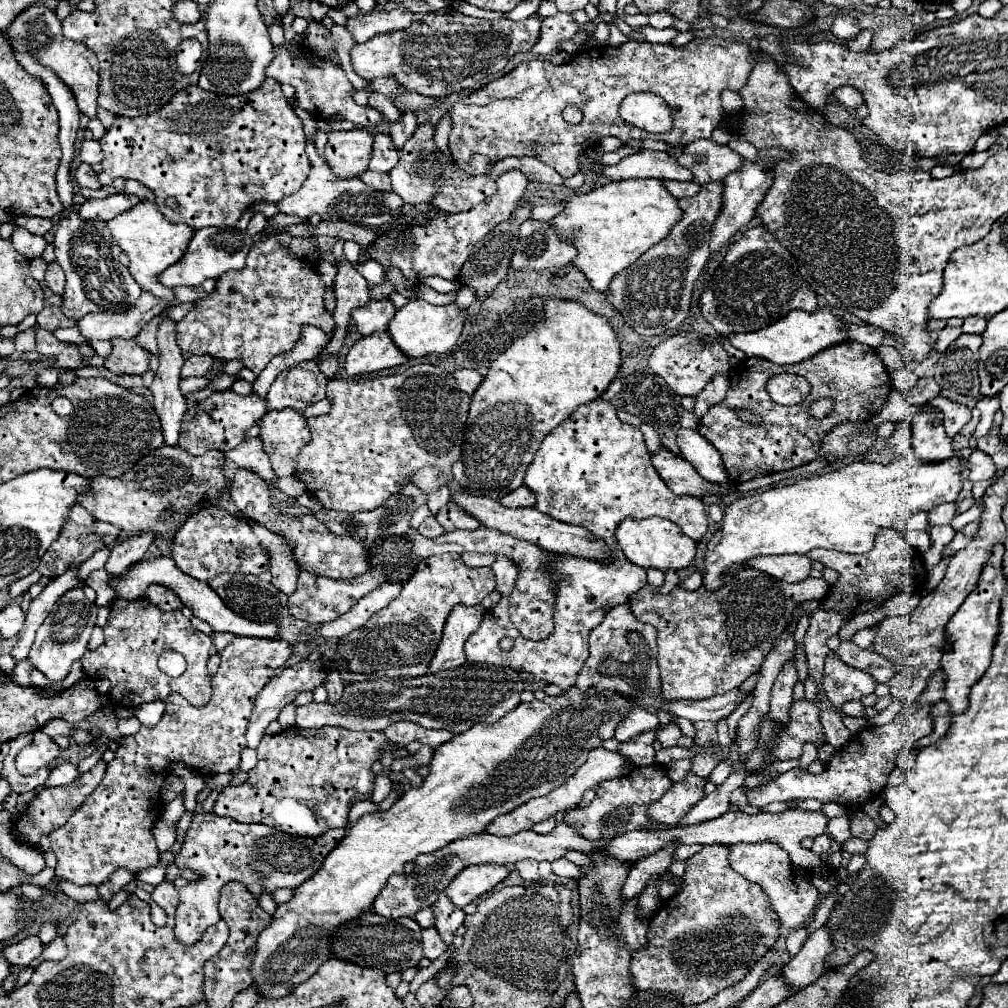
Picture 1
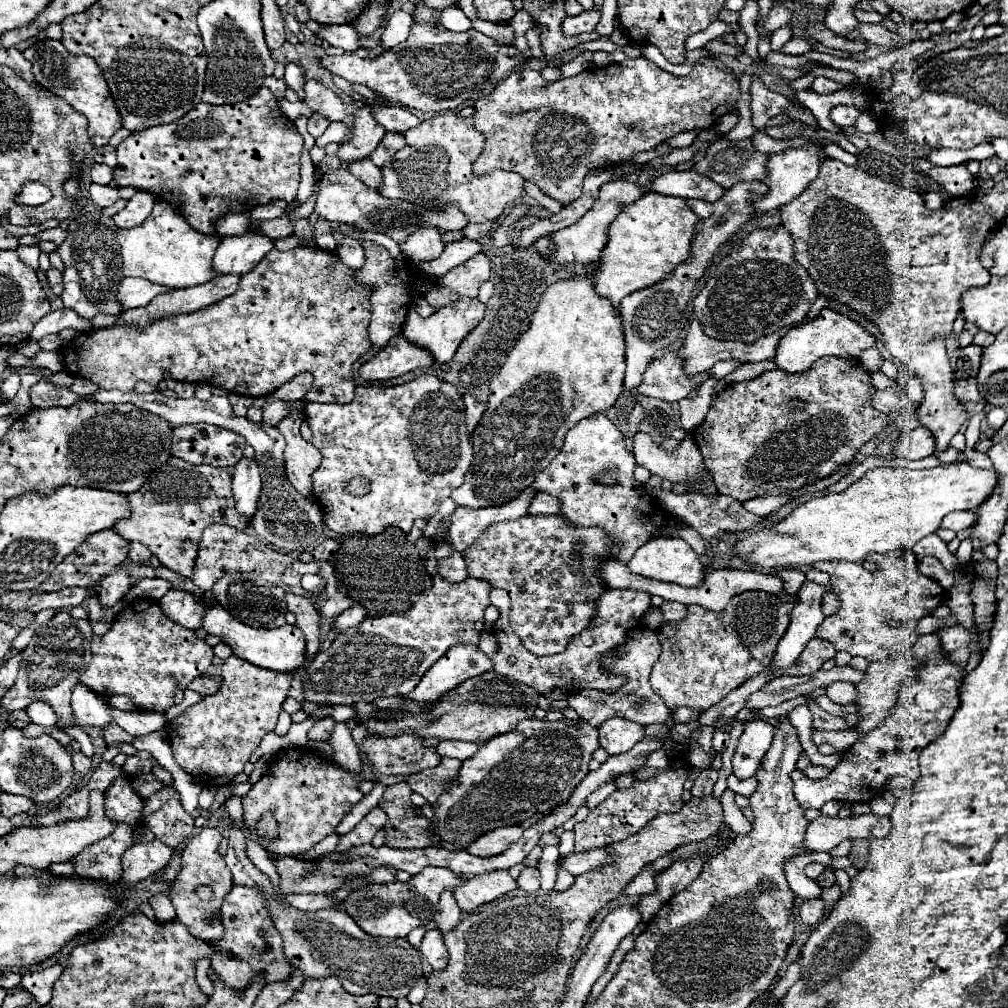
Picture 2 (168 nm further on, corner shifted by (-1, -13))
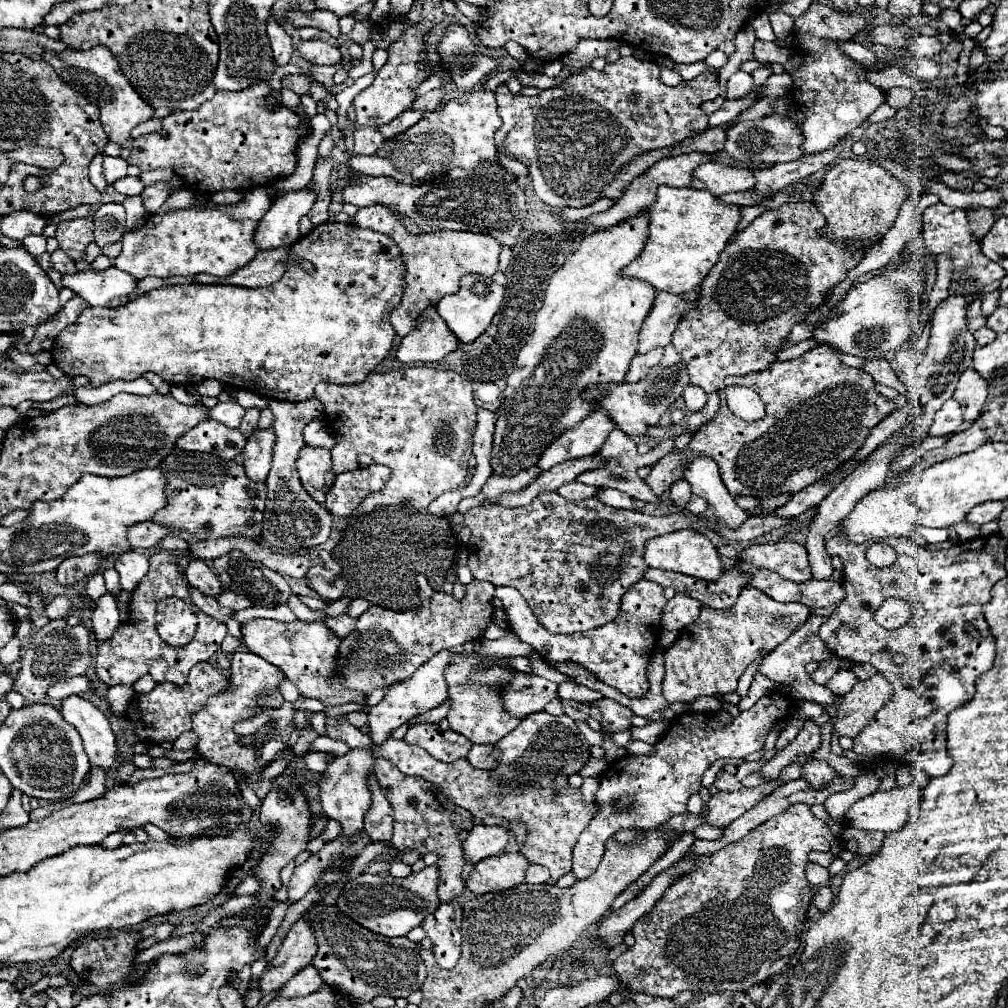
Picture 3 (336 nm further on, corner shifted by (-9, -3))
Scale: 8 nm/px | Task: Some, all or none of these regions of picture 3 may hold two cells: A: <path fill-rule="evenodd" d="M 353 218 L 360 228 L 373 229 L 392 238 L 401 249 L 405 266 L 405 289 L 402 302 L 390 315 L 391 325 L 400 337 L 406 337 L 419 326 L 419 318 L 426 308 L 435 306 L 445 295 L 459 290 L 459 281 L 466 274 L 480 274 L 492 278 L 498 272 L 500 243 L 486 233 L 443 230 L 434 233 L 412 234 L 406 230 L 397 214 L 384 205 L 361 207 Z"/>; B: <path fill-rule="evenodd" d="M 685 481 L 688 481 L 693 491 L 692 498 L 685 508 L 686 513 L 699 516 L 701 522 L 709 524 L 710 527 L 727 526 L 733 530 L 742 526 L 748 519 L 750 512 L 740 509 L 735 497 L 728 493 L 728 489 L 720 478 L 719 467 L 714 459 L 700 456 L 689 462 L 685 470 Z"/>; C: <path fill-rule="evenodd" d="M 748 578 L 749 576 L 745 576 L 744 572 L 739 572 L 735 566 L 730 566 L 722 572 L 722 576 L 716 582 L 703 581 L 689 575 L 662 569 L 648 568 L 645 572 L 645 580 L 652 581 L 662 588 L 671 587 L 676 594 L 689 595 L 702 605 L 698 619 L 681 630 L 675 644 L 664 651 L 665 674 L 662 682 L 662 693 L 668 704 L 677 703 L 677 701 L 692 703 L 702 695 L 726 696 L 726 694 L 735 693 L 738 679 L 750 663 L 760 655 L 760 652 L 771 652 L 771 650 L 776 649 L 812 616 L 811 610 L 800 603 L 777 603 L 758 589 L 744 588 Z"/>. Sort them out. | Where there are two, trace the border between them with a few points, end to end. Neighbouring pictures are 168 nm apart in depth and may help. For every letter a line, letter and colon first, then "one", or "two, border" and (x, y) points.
A: one
B: two, border (693, 494), (702, 497), (707, 502), (707, 508), (698, 515)
C: two, border (743, 587), (735, 601), (727, 608), (718, 609), (707, 605), (702, 606)

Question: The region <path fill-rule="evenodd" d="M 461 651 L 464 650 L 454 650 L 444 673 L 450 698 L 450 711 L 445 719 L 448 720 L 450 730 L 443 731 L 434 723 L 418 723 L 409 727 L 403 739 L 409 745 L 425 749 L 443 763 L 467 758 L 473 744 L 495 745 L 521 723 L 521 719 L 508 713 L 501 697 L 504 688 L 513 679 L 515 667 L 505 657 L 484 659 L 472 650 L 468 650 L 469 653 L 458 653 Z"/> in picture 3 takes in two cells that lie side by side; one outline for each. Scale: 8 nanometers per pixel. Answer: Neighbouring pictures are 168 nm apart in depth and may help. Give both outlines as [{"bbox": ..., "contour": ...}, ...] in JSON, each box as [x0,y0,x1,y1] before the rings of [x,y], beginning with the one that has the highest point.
[{"bbox":[444,650,521,745],"contour":[[[454,650],[444,673],[450,698],[450,711],[445,719],[451,731],[460,733],[470,743],[495,745],[521,723],[521,719],[508,713],[501,697],[504,688],[513,679],[515,667],[505,657],[484,659],[472,650],[458,653],[461,651],[464,650]]]},{"bbox":[403,722,473,763],"contour":[[[427,722],[409,727],[403,740],[409,745],[425,749],[437,761],[443,763],[467,758],[473,745],[460,733],[443,731],[438,724]]]}]

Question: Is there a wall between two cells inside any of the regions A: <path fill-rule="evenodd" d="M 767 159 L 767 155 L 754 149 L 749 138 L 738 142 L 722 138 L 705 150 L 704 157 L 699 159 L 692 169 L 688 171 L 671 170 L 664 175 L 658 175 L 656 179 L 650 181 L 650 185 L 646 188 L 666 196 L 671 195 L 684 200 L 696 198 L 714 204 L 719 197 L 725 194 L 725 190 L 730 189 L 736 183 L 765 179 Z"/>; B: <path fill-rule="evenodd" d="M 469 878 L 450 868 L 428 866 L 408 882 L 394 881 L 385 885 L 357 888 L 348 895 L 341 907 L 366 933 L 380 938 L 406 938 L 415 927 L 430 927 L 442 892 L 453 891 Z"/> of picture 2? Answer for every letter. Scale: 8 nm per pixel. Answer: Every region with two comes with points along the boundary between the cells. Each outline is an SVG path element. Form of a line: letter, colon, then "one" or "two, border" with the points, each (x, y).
A: two, border (692, 170), (716, 182), (724, 190)
B: one

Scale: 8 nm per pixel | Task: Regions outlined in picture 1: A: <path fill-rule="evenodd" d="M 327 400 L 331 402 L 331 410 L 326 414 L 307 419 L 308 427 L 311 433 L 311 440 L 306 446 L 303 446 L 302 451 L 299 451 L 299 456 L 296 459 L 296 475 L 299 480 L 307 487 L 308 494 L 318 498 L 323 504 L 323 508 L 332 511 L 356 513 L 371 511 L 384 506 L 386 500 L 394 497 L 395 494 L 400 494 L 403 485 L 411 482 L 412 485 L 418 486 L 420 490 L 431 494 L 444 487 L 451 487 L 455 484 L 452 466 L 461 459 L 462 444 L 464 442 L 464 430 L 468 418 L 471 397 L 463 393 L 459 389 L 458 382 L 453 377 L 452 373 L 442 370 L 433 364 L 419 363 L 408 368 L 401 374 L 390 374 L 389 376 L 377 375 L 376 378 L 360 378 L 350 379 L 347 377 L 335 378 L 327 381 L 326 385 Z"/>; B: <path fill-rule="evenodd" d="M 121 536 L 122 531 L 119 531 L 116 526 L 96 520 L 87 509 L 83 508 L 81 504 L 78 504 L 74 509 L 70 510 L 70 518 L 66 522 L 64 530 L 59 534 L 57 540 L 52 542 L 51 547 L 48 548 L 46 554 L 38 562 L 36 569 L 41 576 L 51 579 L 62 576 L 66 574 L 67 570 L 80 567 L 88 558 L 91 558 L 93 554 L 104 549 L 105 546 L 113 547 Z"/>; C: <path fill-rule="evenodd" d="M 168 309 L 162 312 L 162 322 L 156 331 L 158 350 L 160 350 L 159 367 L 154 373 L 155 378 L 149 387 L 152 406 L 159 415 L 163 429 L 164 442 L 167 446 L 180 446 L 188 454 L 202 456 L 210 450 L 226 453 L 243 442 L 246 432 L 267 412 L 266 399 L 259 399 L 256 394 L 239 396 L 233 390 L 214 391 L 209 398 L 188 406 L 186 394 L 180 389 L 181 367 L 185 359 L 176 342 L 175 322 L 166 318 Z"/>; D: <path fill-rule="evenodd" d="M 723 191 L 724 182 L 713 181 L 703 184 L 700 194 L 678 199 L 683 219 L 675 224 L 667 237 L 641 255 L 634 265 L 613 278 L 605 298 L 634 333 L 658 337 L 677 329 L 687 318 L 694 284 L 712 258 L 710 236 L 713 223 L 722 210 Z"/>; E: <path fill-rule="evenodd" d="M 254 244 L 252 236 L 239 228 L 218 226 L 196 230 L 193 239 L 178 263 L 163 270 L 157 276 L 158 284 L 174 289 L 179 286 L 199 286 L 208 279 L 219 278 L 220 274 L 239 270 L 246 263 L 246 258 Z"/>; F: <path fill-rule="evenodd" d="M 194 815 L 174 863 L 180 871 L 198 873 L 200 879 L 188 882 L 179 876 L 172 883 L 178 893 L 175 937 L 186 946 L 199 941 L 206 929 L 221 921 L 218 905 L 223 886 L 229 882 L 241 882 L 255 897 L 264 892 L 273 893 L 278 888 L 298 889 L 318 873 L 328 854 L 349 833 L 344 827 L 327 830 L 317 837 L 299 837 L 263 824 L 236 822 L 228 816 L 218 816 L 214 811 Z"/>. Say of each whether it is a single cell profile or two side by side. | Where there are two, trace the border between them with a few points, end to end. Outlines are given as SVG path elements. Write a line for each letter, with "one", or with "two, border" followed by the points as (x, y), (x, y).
A: one
B: two, border (98, 521), (95, 524), (95, 531), (105, 545)
C: two, border (188, 406), (179, 425), (178, 444)
D: one
E: one
F: one

